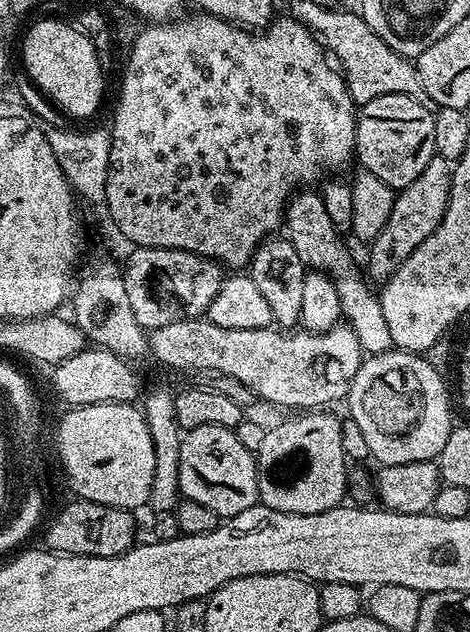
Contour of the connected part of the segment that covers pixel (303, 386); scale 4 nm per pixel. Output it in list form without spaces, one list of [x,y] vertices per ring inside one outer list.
[[[203,316],[173,320],[173,324],[164,324],[150,331],[147,349],[152,359],[155,357],[161,365],[171,370],[212,370],[212,375],[232,378],[245,384],[245,388],[249,388],[256,399],[264,398],[275,406],[296,406],[294,409],[299,412],[327,408],[330,402],[342,403],[365,357],[357,336],[347,324],[329,328],[323,334],[313,334],[305,329],[284,332],[279,328],[217,328],[217,324],[207,321]]]

